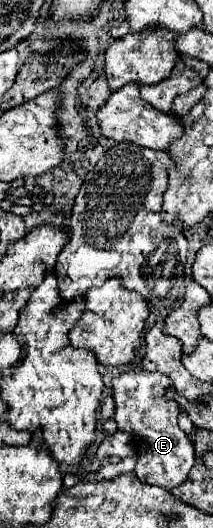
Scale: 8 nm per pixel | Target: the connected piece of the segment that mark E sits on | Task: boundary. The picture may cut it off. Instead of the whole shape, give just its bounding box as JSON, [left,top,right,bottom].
[112,373,194,489]

